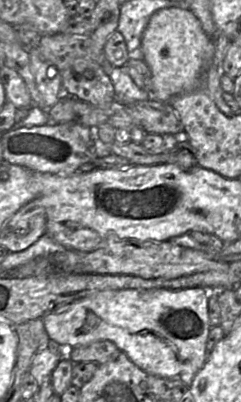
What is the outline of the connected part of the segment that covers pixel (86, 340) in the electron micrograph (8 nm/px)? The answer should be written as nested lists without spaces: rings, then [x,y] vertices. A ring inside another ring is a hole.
[[[202,287],[104,290],[56,307],[41,319],[52,343],[76,347],[109,340],[145,372],[162,378],[179,379],[190,386],[208,357],[206,345],[211,328],[208,299],[209,290]]]

